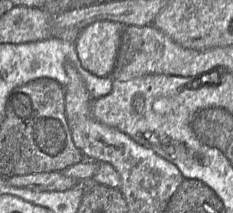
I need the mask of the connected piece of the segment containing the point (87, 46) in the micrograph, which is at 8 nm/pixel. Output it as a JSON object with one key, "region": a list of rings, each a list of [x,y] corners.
{"region":[[[99,21],[82,30],[75,47],[83,68],[99,77],[110,76],[125,28],[119,22]]]}

